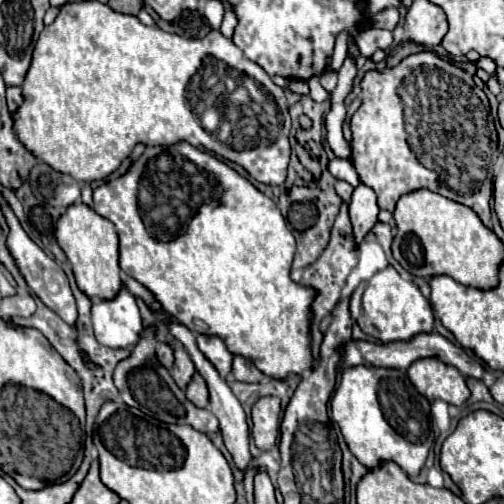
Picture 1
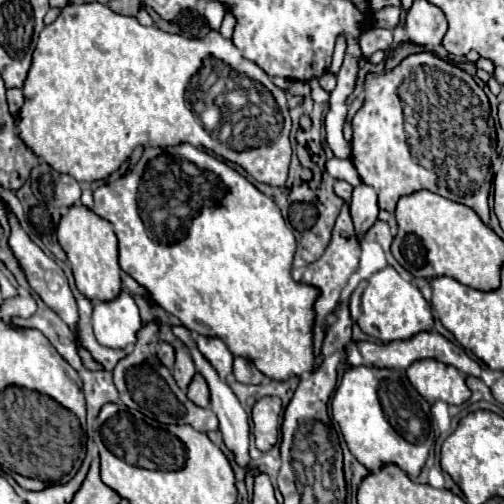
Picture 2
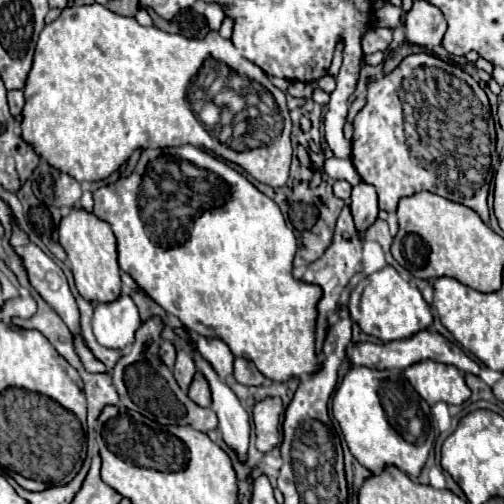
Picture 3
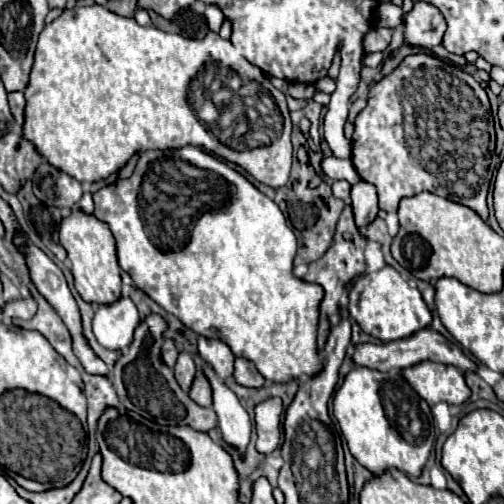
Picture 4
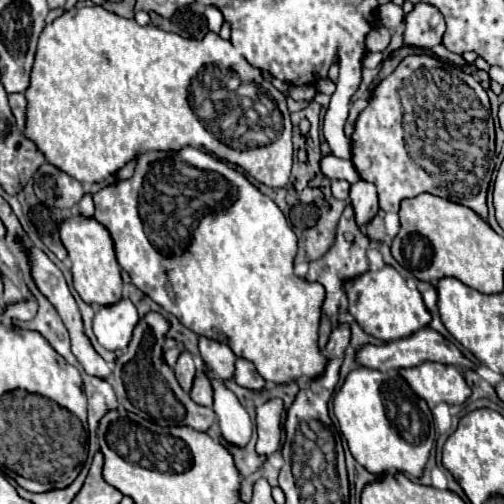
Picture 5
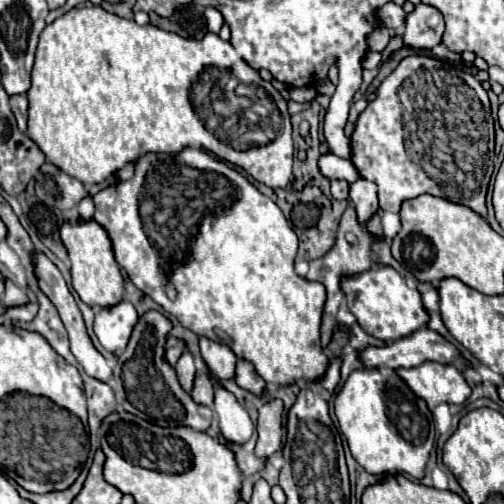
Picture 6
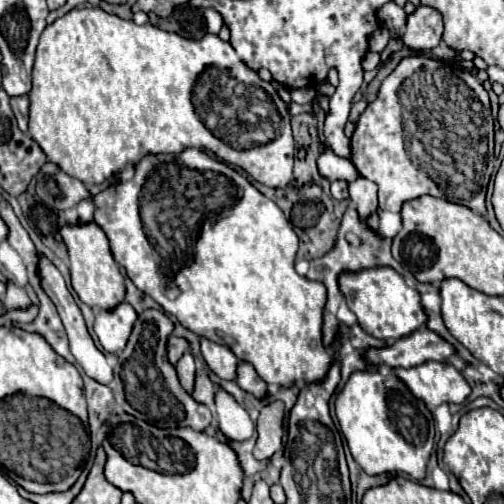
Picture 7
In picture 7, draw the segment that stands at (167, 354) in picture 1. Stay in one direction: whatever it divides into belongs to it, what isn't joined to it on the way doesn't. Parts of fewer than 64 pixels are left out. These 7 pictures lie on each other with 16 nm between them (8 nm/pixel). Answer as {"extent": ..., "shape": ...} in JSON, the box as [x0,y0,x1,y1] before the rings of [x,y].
{"extent":[168,336,190,364],"shape":[[[172,336],[172,338],[168,340],[168,358],[170,358],[172,364],[176,364],[176,362],[182,358],[182,354],[188,352],[188,350],[190,350],[190,344],[188,344],[186,338]]]}

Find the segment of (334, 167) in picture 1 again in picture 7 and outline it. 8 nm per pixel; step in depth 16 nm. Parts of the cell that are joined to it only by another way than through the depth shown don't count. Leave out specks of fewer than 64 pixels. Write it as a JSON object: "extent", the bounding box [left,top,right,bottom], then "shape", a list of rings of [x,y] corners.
{"extent":[318,148,358,182],"shape":[[[326,148],[324,152],[320,152],[318,156],[318,172],[326,178],[326,180],[346,180],[352,182],[358,176],[356,166],[352,164],[350,158],[340,158],[336,156],[330,148]]]}

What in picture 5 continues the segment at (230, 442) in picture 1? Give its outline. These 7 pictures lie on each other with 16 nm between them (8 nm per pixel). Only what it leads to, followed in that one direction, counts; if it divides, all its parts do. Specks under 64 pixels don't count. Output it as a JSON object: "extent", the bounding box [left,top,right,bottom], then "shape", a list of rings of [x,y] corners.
{"extent":[208,370,254,446],"shape":[[[210,370],[208,376],[214,386],[214,412],[218,416],[222,436],[230,444],[244,446],[250,440],[254,430],[248,412],[240,406],[238,398],[230,390],[226,390],[226,386]]]}

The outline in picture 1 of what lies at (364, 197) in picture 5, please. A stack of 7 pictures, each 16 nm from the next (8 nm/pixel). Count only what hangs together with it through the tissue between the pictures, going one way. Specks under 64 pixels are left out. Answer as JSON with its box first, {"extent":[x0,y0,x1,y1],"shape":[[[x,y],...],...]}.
{"extent":[350,184,378,242],"shape":[[[360,184],[354,188],[352,200],[350,200],[350,218],[354,226],[354,236],[356,242],[362,242],[368,230],[376,224],[378,220],[378,204],[376,204],[376,194],[370,186]]]}

